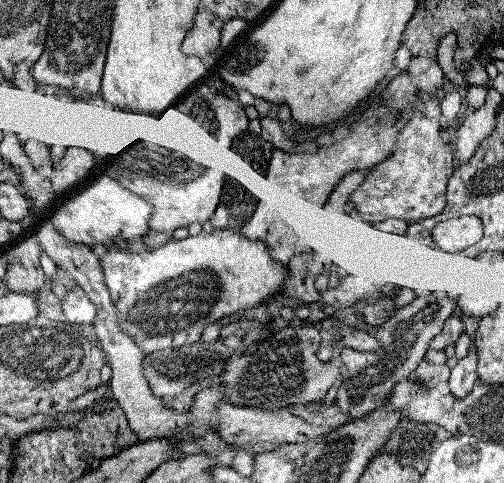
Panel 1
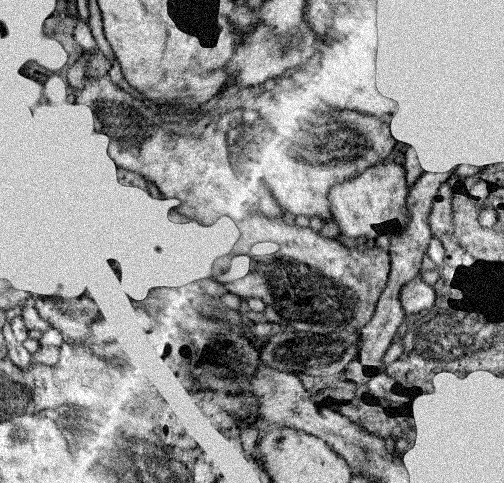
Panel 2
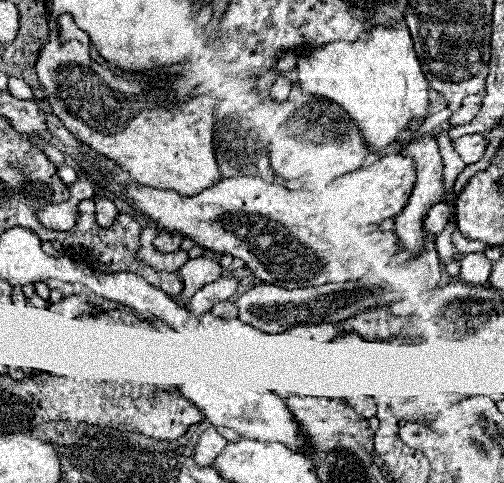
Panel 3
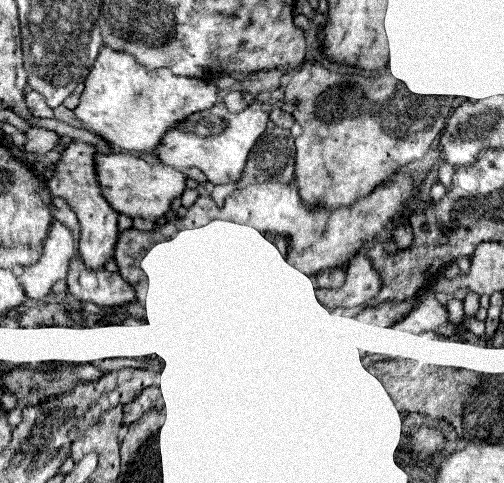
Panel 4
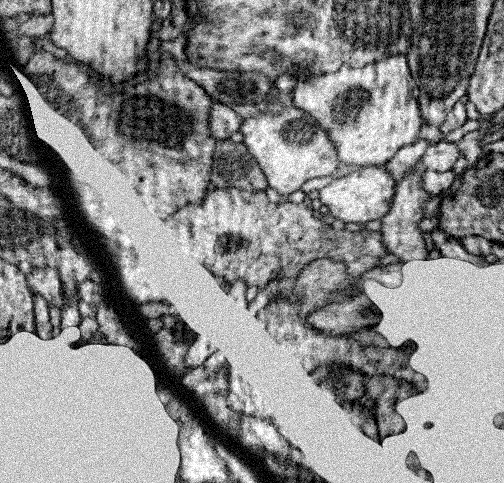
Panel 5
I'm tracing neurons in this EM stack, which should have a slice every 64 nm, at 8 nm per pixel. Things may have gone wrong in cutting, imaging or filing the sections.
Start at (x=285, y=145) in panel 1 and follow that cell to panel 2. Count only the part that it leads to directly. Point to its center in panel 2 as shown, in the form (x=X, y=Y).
(x=228, y=120)

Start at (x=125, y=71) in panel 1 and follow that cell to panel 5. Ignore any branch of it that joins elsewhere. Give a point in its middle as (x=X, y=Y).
(x=373, y=112)

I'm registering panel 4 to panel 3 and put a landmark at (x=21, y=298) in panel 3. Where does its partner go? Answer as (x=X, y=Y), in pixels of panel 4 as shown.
(x=491, y=312)

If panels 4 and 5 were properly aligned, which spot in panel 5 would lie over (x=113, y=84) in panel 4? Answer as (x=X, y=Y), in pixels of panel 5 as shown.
(x=390, y=87)

